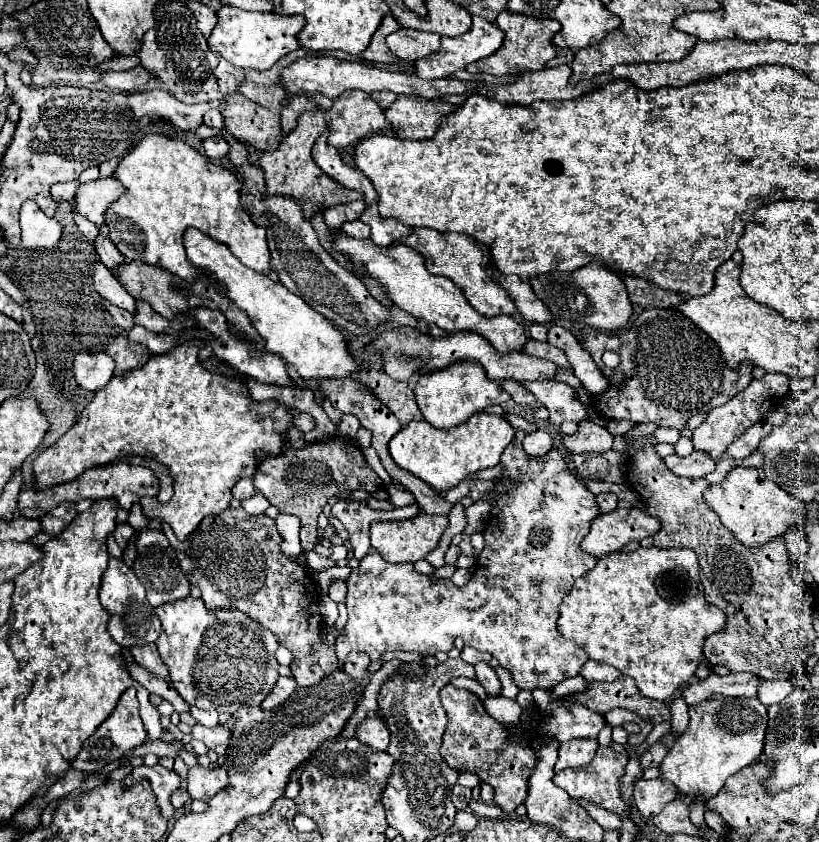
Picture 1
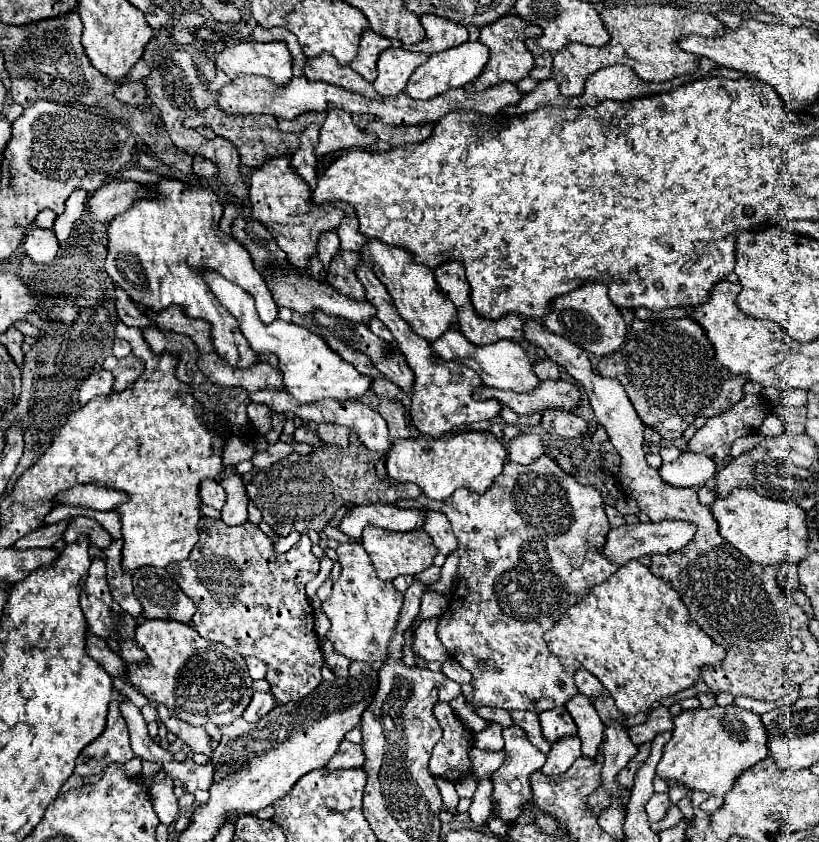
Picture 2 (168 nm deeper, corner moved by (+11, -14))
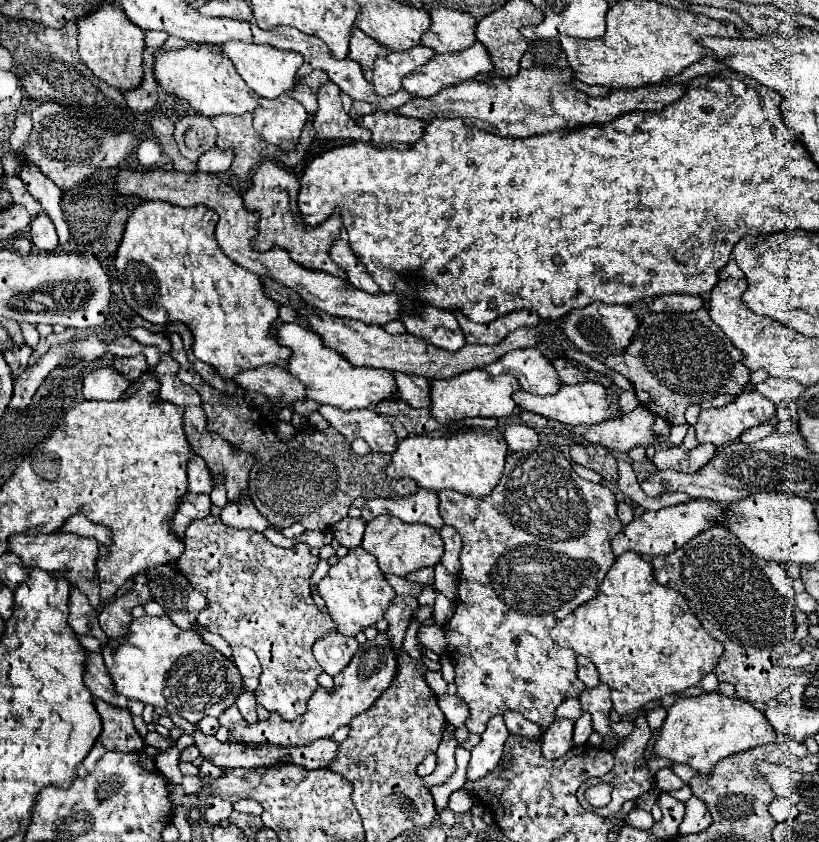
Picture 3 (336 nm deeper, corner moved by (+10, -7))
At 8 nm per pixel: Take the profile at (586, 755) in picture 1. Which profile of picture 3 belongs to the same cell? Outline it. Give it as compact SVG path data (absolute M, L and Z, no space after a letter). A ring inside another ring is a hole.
M555 720L543 734L543 756L561 758L573 748L573 720Z

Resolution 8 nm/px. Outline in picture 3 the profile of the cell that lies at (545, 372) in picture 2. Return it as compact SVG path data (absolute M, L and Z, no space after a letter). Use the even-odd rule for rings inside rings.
M555 358L555 360L551 360L551 364L553 364L559 380L565 384L577 384L577 382L585 380L585 376L571 362L567 362L563 358Z

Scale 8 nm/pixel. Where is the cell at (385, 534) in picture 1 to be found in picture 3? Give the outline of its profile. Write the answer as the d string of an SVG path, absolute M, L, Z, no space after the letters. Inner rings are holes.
M377 516L367 522L361 546L377 558L381 572L397 576L405 576L425 566L435 566L443 554L443 540L437 530L425 524L405 524L393 516Z

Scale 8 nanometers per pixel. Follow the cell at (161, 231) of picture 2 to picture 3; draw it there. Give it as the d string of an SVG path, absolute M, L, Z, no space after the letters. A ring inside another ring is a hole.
M141 202L131 216L123 232L123 240L115 254L117 280L123 288L125 302L145 320L153 324L165 322L185 322L193 332L193 352L201 362L211 364L221 378L231 380L235 374L265 364L285 364L291 356L289 348L279 346L271 334L271 326L277 320L279 304L267 296L265 286L259 276L245 272L239 264L233 264L229 256L219 248L215 240L215 224L219 216L207 206L181 208L169 202Z

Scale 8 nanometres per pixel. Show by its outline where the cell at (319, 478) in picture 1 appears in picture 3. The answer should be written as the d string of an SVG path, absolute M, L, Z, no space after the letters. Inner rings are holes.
M171 332L167 338L171 342L169 354L181 366L181 382L189 384L201 396L203 412L207 416L207 430L255 456L257 462L249 472L249 496L261 516L275 528L287 528L299 522L307 530L329 530L335 522L347 516L347 510L355 498L369 500L377 496L387 498L417 492L419 486L415 480L395 480L385 474L389 454L369 452L367 456L357 456L351 450L351 442L331 426L325 432L303 428L291 440L281 440L271 428L269 420L255 406L245 402L243 388L237 388L231 396L215 390L193 370L183 350L181 336L177 332Z

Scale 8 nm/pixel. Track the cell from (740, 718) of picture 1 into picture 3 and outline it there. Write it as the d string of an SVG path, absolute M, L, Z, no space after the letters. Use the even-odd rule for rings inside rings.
M705 692L695 698L679 698L663 722L661 734L655 742L655 754L669 762L691 766L697 774L709 776L717 762L755 746L771 744L777 740L773 726L765 714L741 698L727 698L719 692Z

